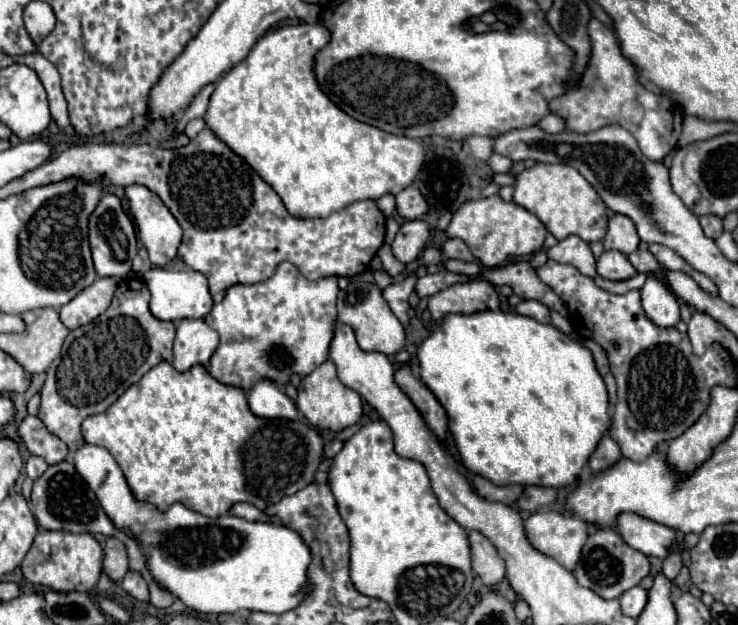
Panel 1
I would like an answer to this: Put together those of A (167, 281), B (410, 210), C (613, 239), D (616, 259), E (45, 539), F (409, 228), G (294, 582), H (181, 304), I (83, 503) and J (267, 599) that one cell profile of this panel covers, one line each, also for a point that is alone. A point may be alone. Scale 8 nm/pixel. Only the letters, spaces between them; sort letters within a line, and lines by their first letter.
A H
B
C
D
E
F
G J
I

